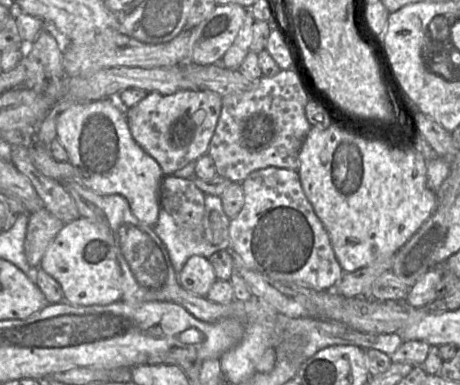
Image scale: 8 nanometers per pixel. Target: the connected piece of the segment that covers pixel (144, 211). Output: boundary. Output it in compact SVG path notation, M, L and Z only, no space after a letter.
M114 98L77 104L66 109L57 118L56 138L68 153L69 162L75 169L75 179L85 188L101 195L123 196L137 220L151 228L156 224L161 208L159 190L164 174L158 162L133 139L125 109Z

